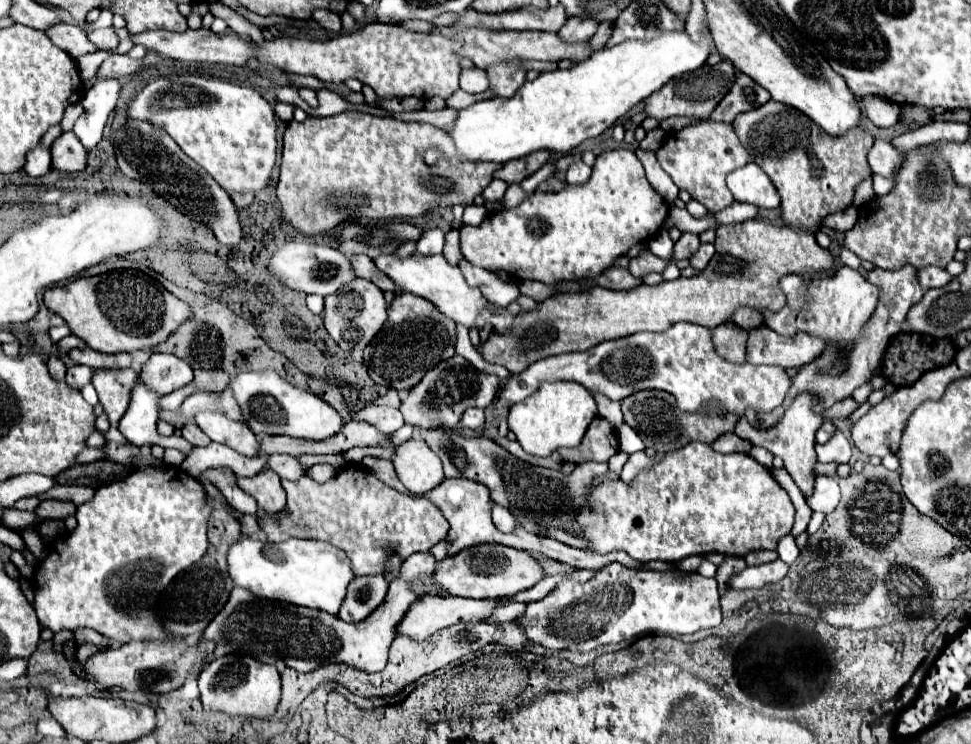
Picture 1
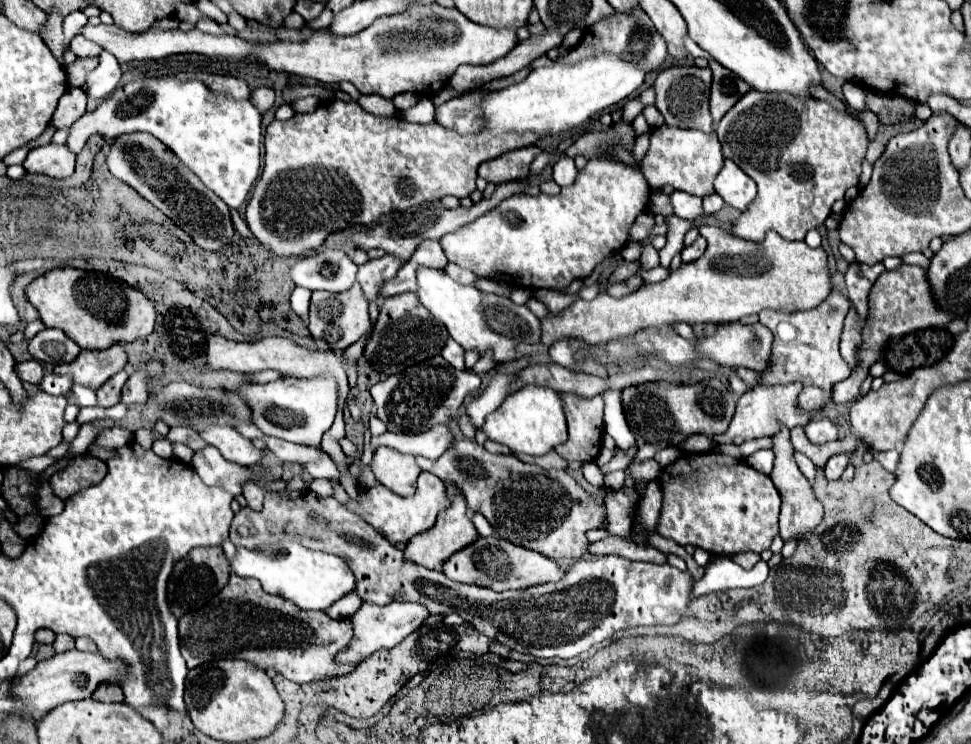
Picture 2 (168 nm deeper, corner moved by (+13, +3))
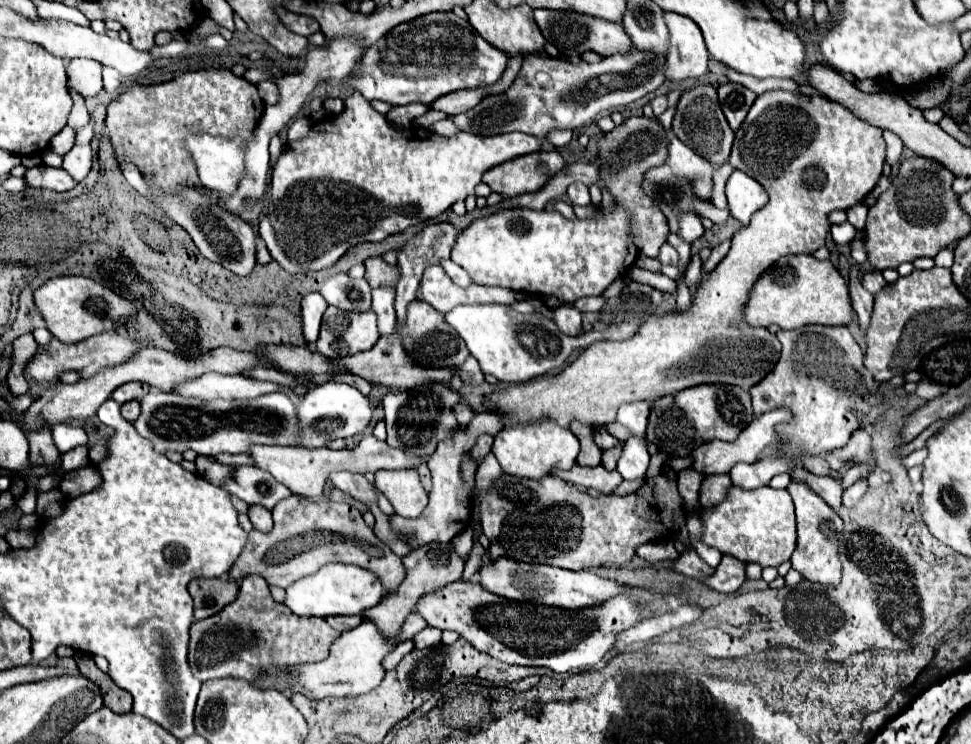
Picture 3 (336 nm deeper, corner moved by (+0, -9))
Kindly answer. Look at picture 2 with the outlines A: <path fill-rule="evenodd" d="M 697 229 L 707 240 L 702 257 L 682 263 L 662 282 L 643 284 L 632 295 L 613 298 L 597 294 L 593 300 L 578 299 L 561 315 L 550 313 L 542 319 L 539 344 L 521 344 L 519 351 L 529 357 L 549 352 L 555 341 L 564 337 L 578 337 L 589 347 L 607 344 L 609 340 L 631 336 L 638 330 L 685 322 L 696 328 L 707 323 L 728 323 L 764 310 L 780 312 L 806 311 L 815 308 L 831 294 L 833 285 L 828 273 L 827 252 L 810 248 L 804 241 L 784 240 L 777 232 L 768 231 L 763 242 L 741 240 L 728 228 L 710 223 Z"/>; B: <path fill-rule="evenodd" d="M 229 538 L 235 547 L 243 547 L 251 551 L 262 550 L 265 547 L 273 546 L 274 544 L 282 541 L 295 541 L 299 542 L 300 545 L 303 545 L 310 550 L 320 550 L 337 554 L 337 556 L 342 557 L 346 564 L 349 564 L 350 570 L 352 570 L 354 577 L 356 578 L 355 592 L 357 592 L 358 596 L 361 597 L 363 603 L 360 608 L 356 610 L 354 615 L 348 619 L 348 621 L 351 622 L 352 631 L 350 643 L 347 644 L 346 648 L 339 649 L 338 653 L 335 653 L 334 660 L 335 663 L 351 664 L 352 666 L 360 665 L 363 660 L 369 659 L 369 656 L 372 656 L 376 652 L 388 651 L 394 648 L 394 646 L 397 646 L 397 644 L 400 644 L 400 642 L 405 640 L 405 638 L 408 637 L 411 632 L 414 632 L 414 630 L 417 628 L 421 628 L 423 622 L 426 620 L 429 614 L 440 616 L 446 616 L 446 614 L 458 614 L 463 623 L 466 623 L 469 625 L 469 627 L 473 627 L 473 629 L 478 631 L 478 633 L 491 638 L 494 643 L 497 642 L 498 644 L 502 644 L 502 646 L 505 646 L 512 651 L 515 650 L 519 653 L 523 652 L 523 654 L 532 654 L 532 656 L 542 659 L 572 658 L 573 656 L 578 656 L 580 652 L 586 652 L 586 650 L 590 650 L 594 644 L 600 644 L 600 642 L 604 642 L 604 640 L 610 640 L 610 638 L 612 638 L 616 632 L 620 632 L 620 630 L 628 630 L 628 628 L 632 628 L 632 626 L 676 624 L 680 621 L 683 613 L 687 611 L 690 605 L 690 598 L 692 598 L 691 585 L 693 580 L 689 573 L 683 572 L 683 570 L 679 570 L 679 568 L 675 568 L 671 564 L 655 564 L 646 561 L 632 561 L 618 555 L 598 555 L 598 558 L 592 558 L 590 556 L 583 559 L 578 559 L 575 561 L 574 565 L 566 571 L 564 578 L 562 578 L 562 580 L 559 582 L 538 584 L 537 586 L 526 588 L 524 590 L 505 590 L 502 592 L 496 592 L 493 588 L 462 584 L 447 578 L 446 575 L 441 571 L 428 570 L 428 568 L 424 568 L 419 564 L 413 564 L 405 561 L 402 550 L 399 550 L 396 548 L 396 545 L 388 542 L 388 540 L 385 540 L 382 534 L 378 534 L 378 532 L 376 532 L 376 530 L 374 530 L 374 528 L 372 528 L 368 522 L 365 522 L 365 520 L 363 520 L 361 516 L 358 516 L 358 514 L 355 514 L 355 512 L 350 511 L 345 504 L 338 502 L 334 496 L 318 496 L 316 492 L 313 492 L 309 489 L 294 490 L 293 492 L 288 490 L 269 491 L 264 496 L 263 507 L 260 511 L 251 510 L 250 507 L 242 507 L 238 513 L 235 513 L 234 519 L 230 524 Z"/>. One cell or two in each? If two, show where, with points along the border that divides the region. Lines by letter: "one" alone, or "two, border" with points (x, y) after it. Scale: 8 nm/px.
A: one
B: two, border (363, 602), (370, 601), (384, 604), (390, 601), (417, 601), (429, 613)

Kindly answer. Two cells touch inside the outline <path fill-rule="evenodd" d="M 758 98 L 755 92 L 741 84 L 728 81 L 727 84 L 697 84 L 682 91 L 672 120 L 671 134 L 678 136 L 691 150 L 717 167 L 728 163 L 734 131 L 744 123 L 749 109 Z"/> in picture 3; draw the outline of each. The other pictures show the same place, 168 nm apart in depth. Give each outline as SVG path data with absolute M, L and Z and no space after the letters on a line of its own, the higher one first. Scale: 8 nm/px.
M728 81L717 85L718 99L730 128L737 131L744 123L749 109L758 98L755 92L741 84Z
M702 83L682 91L673 116L671 134L678 136L691 150L717 167L728 163L734 130L730 128L721 109L716 85Z

